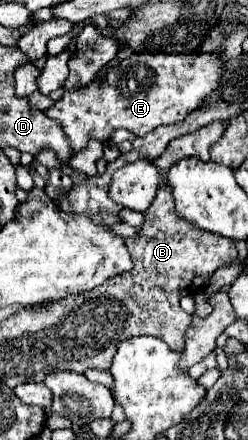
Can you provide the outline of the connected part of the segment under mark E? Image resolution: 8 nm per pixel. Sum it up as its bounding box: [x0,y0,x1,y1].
[46,53,224,153]

